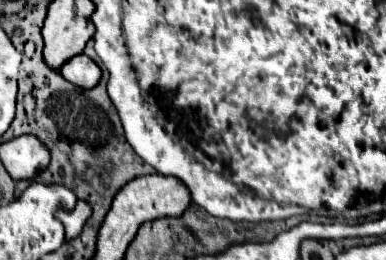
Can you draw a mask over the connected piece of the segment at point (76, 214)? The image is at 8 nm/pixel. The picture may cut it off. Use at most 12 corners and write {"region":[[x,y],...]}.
{"region":[[77,201],[71,211],[59,213],[67,239],[81,233],[91,217],[91,205]]}

